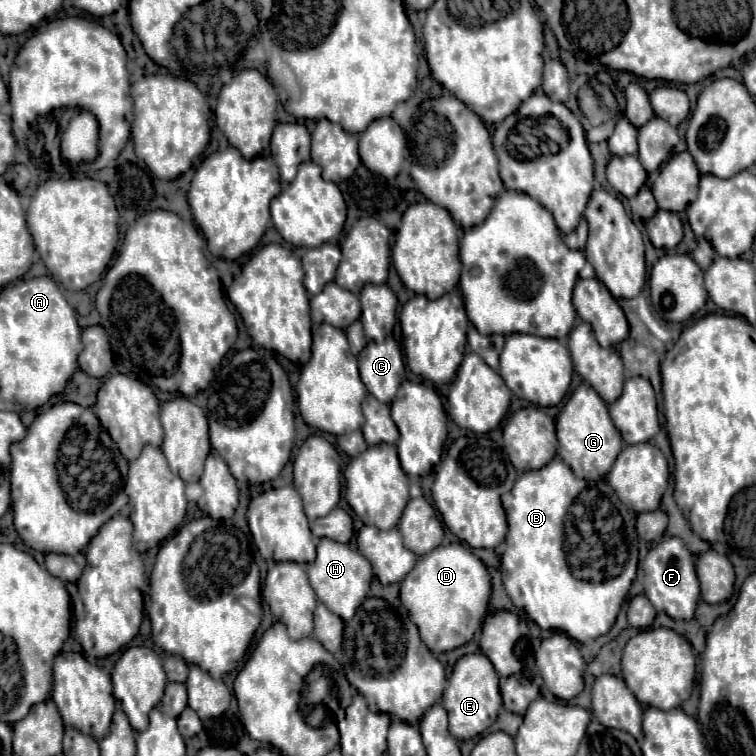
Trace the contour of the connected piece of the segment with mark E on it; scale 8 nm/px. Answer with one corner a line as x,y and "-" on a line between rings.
467,654
457,660
449,684
443,692
443,708
449,714
449,730
459,740
479,736
497,720
501,708
499,678
485,654

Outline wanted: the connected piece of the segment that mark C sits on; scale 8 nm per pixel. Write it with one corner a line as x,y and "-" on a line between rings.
389,336
383,342
369,342
359,354
359,374
367,390
383,404
391,404
405,378
403,356
397,342

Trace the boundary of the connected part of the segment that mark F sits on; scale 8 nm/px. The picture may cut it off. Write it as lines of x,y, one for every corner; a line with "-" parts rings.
663,538
663,542
655,544
645,562
645,596
651,600
657,612
665,612
673,620
691,620
701,598
699,580
695,574
695,556
689,552
681,538

